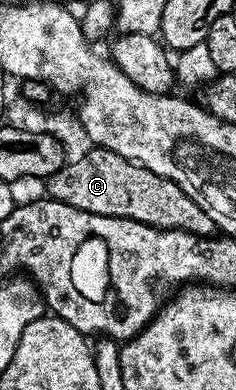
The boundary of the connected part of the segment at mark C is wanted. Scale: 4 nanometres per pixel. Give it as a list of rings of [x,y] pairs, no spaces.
[[[94,146],[89,155],[82,158],[82,161],[73,164],[65,162],[63,167],[59,167],[54,174],[48,176],[46,186],[48,186],[47,198],[57,199],[66,205],[74,205],[74,209],[86,213],[98,213],[102,217],[133,219],[142,221],[151,227],[189,231],[195,235],[216,235],[218,231],[216,223],[210,221],[210,217],[206,217],[206,212],[198,206],[198,201],[194,201],[186,193],[182,193],[182,189],[178,185],[174,185],[174,181],[170,181],[138,163],[132,163],[118,153],[107,151],[104,147]]]

